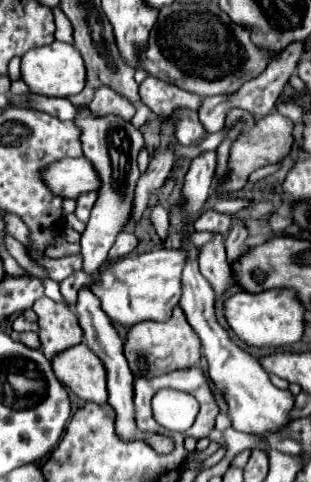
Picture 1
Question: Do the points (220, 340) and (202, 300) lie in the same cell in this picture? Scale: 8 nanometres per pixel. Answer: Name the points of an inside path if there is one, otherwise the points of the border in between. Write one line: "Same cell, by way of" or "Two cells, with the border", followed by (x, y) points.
Same cell, by way of (217, 330), (208, 308)

